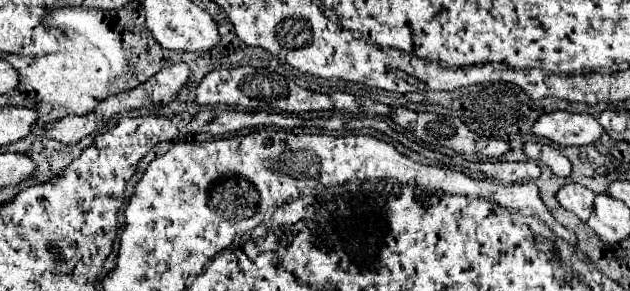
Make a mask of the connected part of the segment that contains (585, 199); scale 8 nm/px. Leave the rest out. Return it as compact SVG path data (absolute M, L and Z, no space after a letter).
M566 183L566 185L558 191L558 195L556 195L558 203L560 203L566 211L578 215L582 221L586 221L586 219L590 217L592 205L594 205L594 197L596 197L594 191L588 191L588 187L578 185L578 183Z

